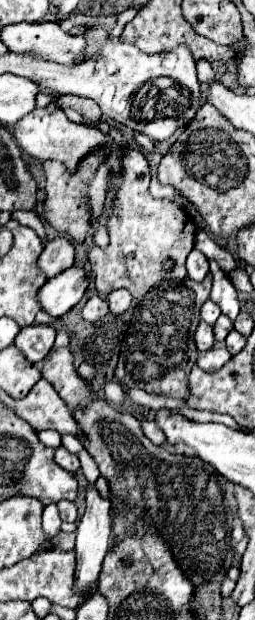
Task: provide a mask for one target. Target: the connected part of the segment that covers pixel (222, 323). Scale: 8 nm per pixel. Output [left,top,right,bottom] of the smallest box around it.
[214,314,232,342]

